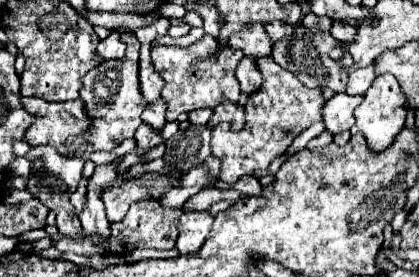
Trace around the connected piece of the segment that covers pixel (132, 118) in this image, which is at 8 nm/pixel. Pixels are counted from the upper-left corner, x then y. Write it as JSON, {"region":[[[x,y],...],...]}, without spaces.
{"region":[[[123,59],[123,61],[109,61],[105,65],[99,65],[97,69],[91,69],[83,77],[83,87],[79,91],[79,97],[85,105],[85,113],[91,119],[91,131],[83,131],[81,135],[73,137],[75,149],[81,153],[93,153],[93,151],[111,151],[121,141],[133,137],[135,129],[143,123],[141,113],[147,107],[145,99],[141,97],[139,85],[139,73],[137,73],[137,61]]]}

